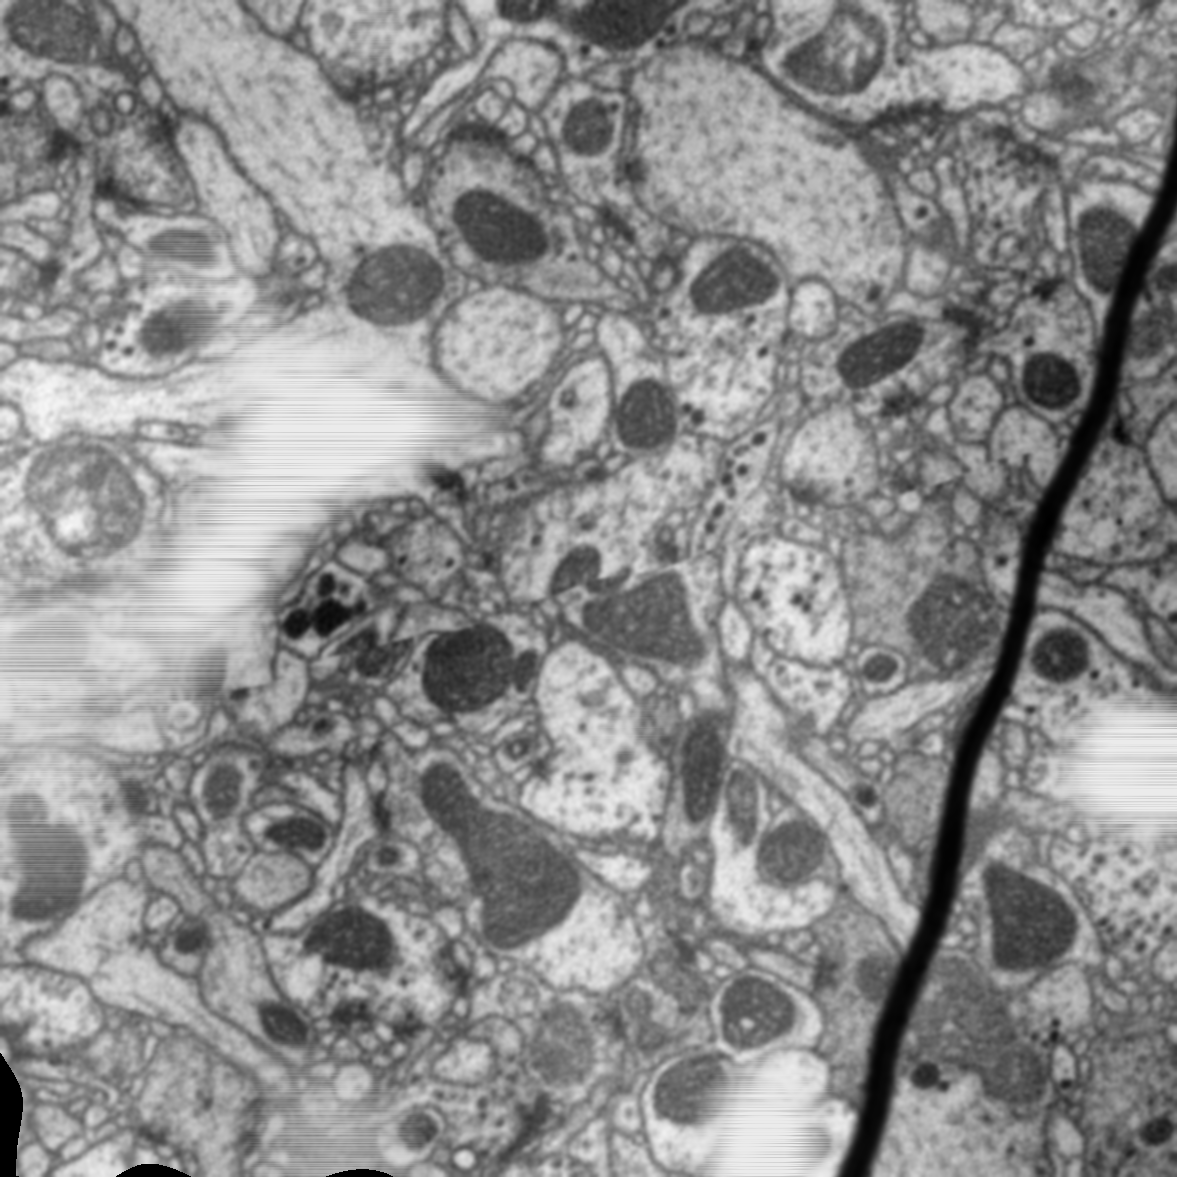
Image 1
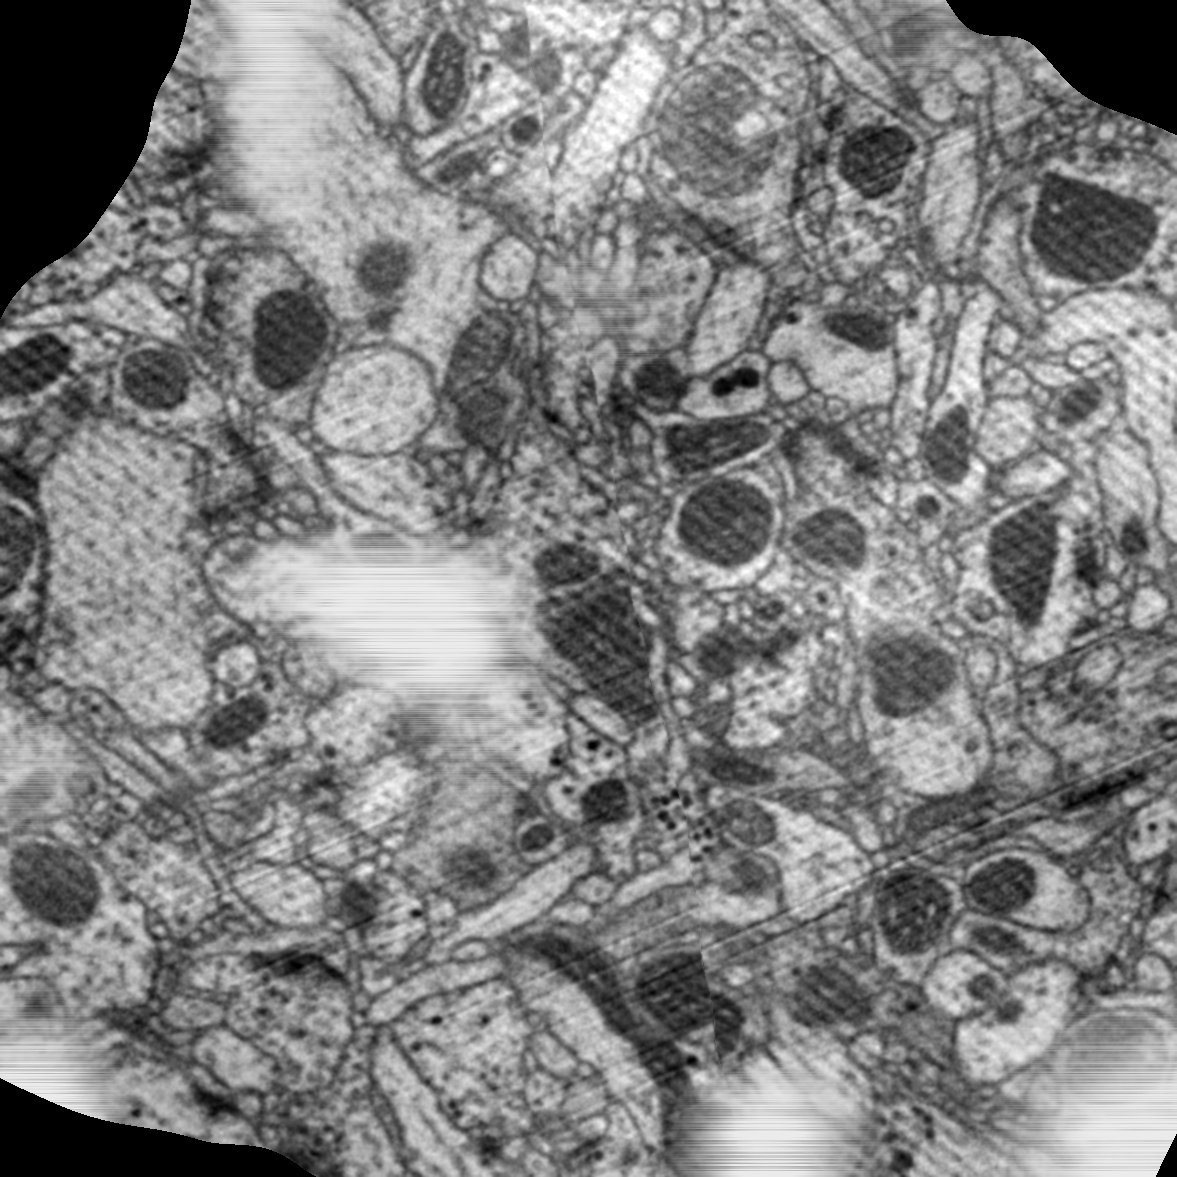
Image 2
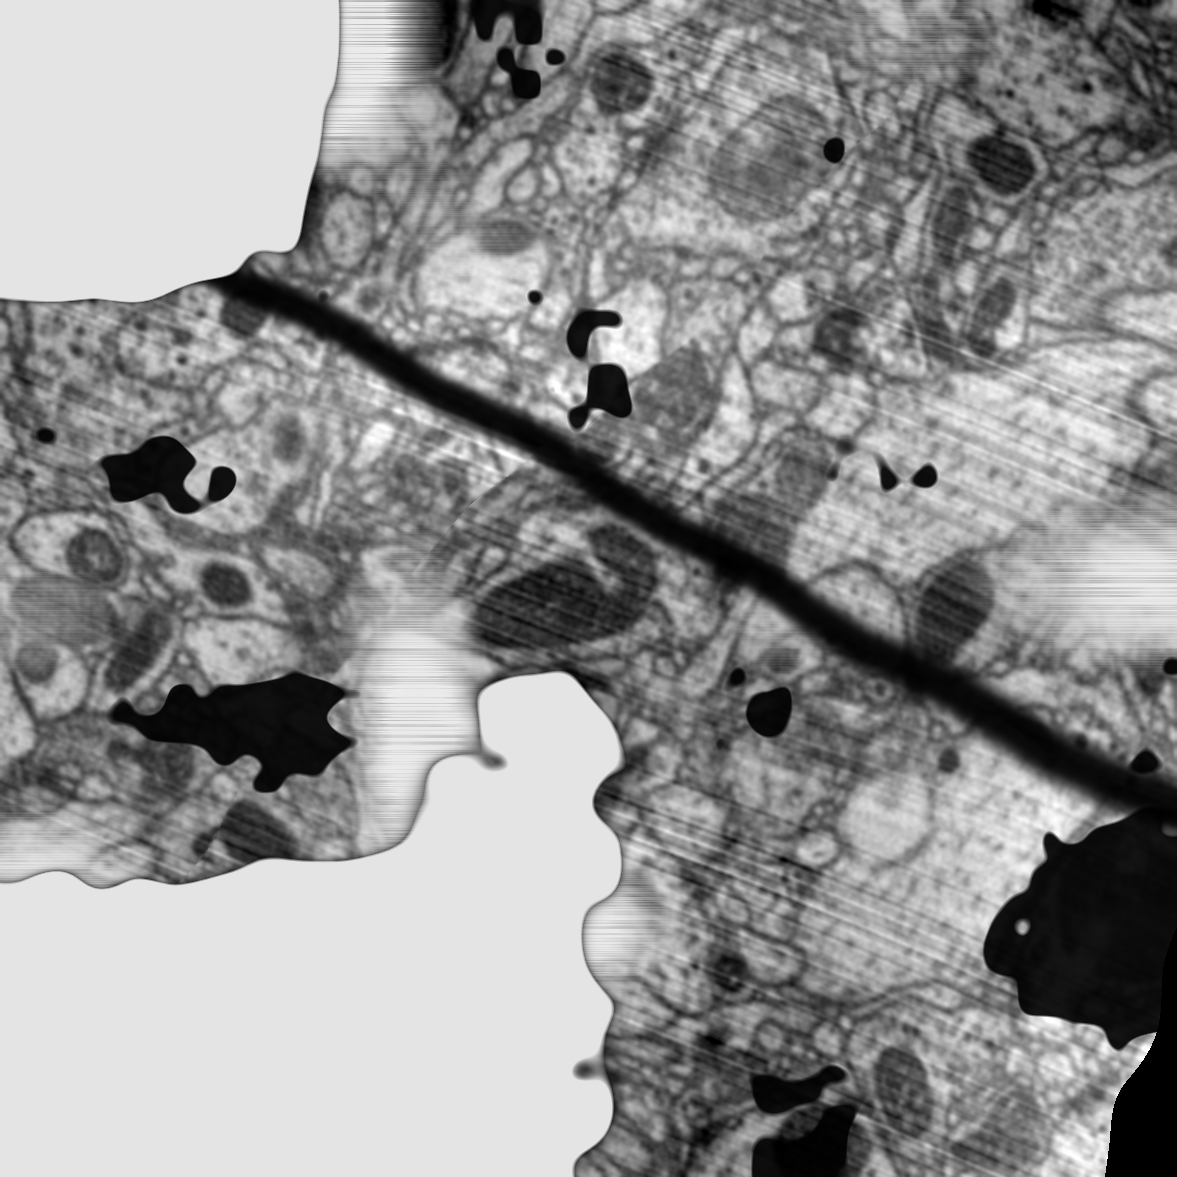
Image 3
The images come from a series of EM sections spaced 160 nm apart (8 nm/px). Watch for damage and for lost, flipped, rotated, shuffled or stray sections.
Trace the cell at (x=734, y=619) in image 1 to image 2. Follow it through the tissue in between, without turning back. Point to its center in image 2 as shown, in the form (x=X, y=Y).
(x=608, y=721)

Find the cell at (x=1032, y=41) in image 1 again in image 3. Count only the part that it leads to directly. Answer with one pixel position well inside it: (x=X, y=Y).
(x=1054, y=1068)

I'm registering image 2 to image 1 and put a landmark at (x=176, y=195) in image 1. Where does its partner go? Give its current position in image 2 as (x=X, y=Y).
(x=400, y=35)

